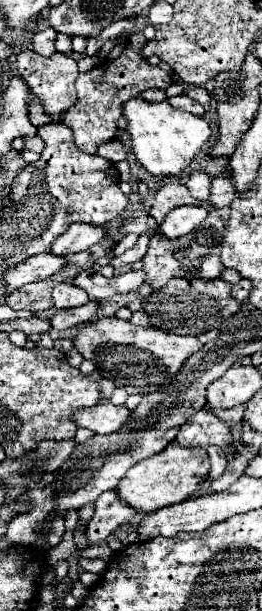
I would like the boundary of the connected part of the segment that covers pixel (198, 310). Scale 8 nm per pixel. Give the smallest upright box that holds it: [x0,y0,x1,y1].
[143,278,241,336]

